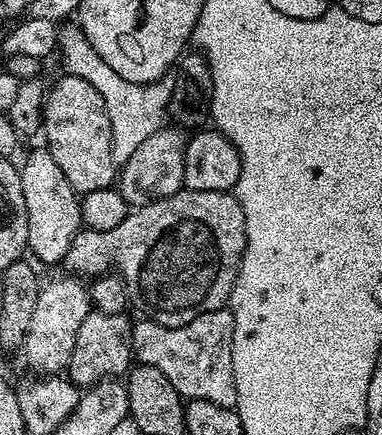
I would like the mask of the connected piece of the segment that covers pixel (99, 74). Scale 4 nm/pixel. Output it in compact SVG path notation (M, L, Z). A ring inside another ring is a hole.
M66 20L58 26L57 57L62 57L62 70L72 76L80 76L80 80L88 80L96 92L100 92L100 100L104 100L104 108L108 108L108 124L112 124L112 156L115 163L121 164L152 136L152 132L163 129L168 118L170 101L172 100L172 88L174 87L174 74L168 73L163 78L157 78L155 82L136 84L132 80L124 80L88 44L82 29L77 21ZM163 121L163 122L162 122Z

